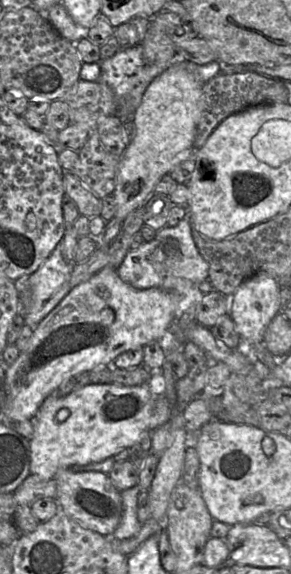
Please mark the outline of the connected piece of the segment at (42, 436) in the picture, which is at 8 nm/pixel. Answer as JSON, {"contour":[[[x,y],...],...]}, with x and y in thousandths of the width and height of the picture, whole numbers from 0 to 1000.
{"contour":[[[302,669],[227,690],[168,688],[110,730],[103,826],[186,834],[213,817],[302,810],[450,780],[509,747],[526,688],[505,671]]]}

